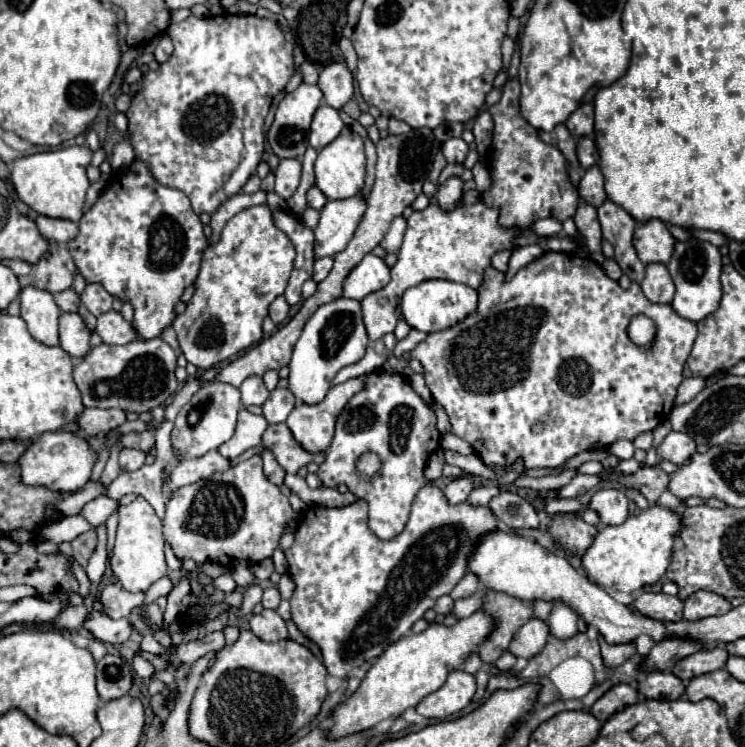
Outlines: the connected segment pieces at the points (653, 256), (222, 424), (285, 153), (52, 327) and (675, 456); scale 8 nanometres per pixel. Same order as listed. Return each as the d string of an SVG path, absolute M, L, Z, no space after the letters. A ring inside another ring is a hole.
M649 219L645 223L637 223L635 227L633 247L645 265L667 263L673 253L673 243L675 239L659 219Z
M211 381L207 385L203 385L193 397L191 401L179 411L177 419L175 419L175 427L171 431L171 443L173 449L183 457L183 459L193 459L193 457L201 457L211 449L217 449L223 441L227 441L233 431L235 431L235 423L237 423L237 413L241 409L241 393L237 387L229 385L229 383L219 383L219 381ZM191 411L199 413L199 421L195 425L189 425L187 415Z
M301 83L295 91L287 93L285 99L279 103L277 111L275 111L275 119L273 119L273 125L269 129L269 135L267 135L267 143L269 147L273 149L273 153L279 157L279 159L287 159L287 157L297 157L301 159L309 141L309 127L311 127L311 121L313 121L313 115L317 111L317 107L321 105L321 89L317 85L307 85L307 83Z
M27 285L21 291L21 317L27 323L29 333L45 343L45 345L59 345L57 335L57 319L61 309L55 303L53 293L39 289L35 285Z
M671 431L657 449L661 459L669 459L677 465L683 465L695 451L697 451L695 439L687 433L679 433L679 431Z

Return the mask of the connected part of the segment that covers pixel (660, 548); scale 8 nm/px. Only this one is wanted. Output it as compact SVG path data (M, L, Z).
M649 505L649 509L639 511L637 515L629 515L621 525L603 527L593 545L581 557L583 569L589 577L605 587L607 591L623 591L635 593L643 585L653 585L659 581L673 557L673 545L677 535L683 529L683 515L669 507Z

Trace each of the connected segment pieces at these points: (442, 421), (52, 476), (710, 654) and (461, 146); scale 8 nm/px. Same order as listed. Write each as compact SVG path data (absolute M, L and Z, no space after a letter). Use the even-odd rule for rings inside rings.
M433 403L431 407L433 407L435 415L437 415L437 429L439 429L441 433L449 433L449 431L451 431L451 423L449 423L449 417L447 417L445 409L443 409L439 403Z
M51 431L43 433L33 441L21 455L21 481L25 485L43 485L55 491L79 491L91 477L91 471L99 459L99 453L89 445L89 437L73 431Z
M715 647L715 649L701 649L681 661L677 661L677 665L673 667L673 673L687 681L687 679L693 679L697 675L703 675L703 673L711 673L715 669L721 669L725 667L729 659L729 653L723 649L723 647Z
M451 137L443 143L443 155L447 163L463 163L469 153L469 145L461 137Z

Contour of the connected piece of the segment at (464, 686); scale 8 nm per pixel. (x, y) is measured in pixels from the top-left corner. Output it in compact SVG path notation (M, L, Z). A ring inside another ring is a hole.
M453 669L443 687L427 695L415 709L423 717L445 719L469 705L475 695L475 677L463 669Z

